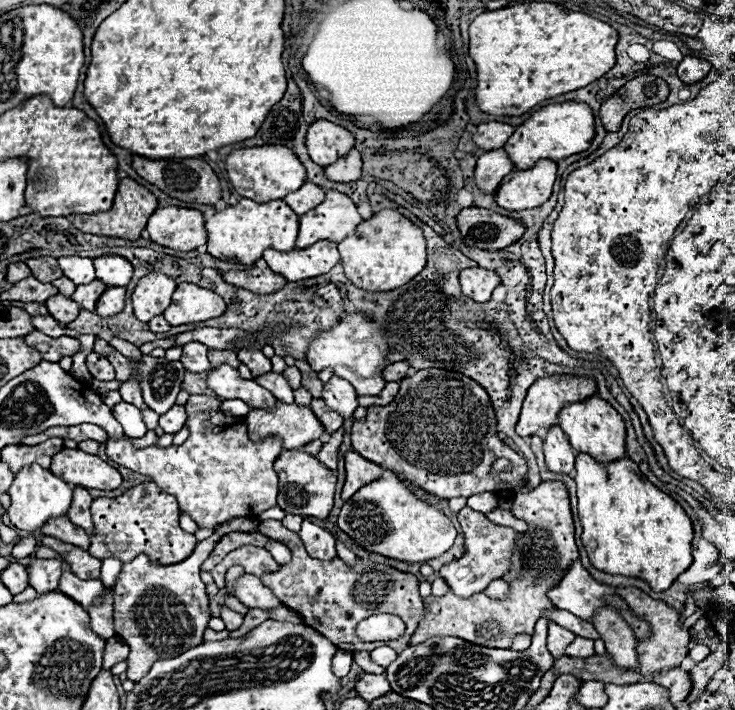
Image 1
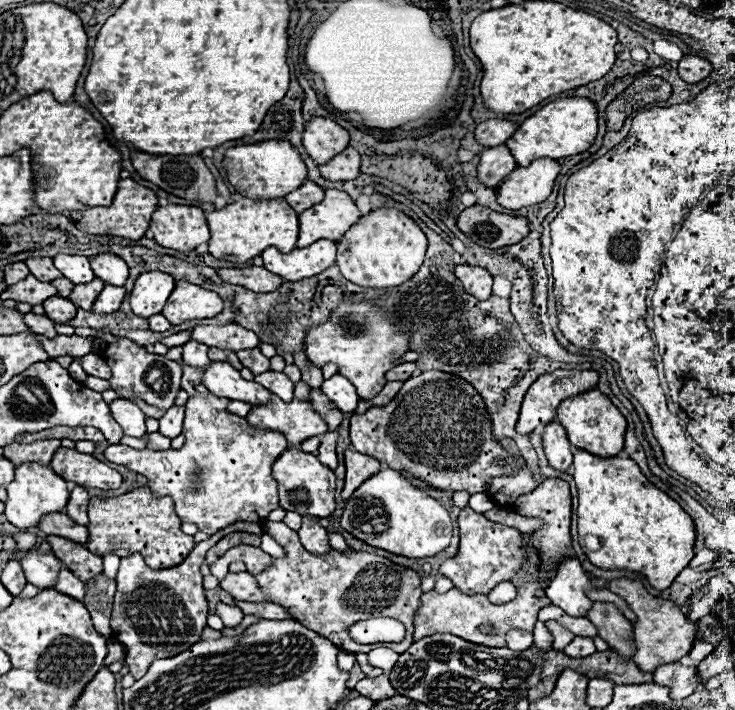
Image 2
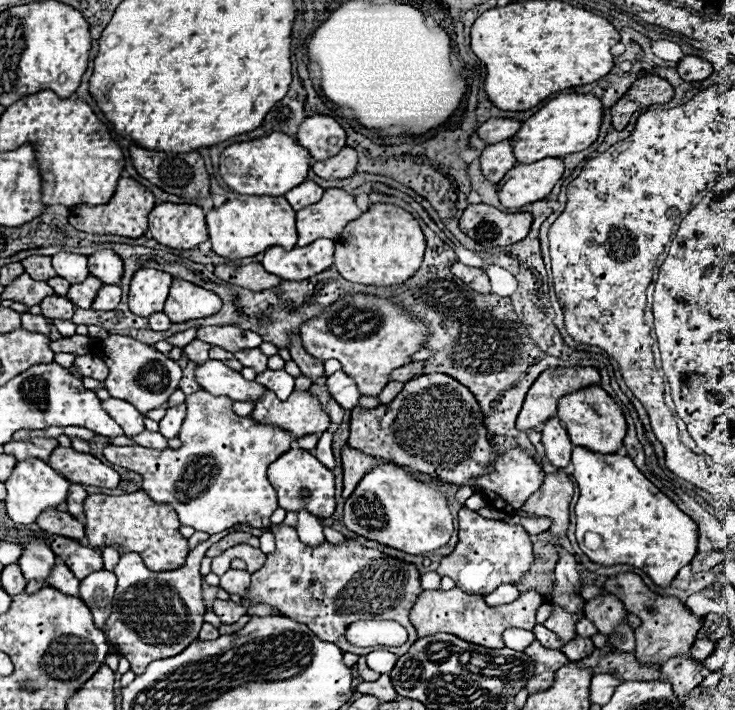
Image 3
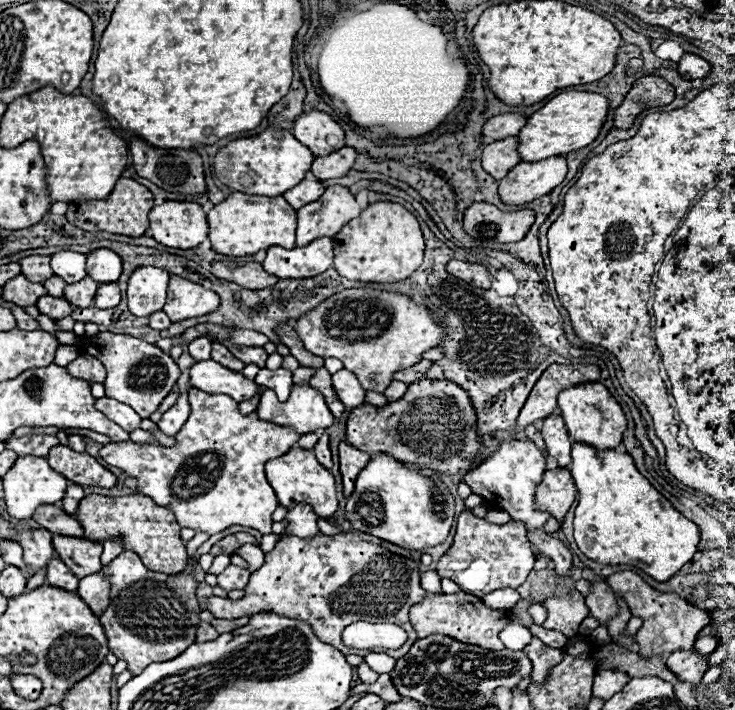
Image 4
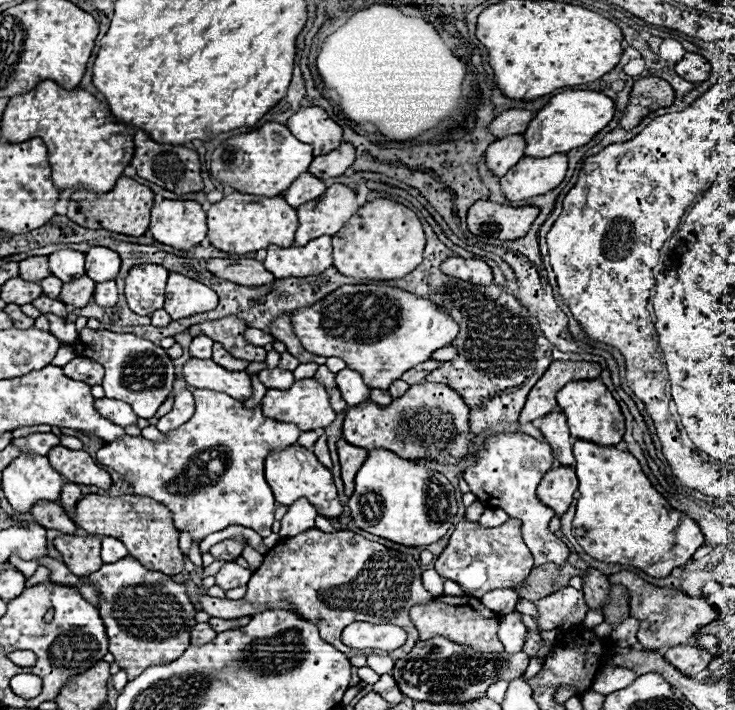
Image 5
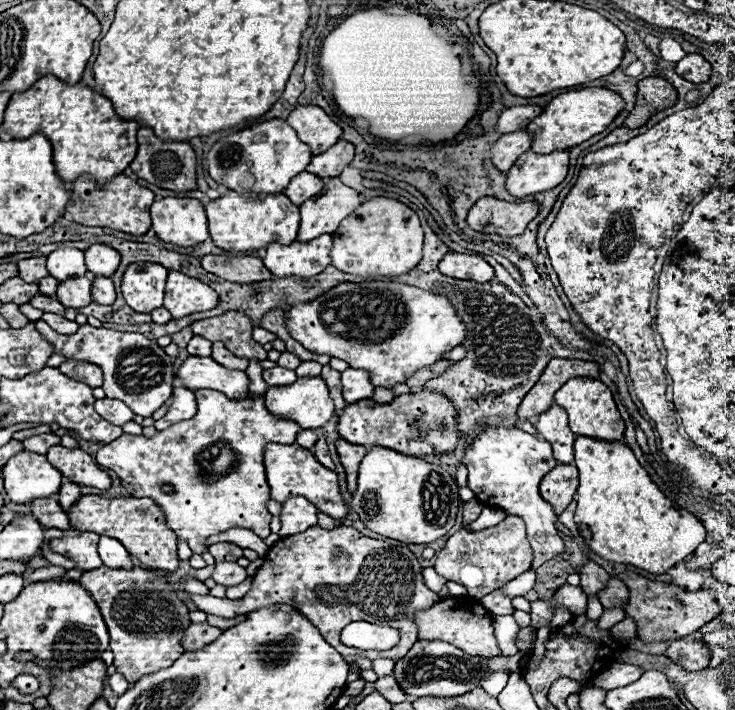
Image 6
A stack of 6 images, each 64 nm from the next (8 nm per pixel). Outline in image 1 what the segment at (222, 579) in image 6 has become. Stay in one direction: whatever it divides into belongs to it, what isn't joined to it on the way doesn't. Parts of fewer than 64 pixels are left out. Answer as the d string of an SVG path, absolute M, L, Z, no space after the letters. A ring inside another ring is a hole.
M242 574L236 584L234 584L234 596L250 606L250 608L260 608L260 610L272 610L272 608L278 608L282 606L268 588L262 586L260 578L252 576L252 574Z

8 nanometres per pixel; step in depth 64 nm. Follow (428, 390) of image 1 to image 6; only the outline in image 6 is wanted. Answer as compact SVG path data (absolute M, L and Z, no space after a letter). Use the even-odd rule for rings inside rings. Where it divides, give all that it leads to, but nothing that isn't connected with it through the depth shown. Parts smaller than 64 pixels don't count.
M402 394L396 396L390 404L378 404L374 400L360 400L354 404L346 404L344 410L336 412L338 416L338 432L344 440L362 444L370 448L370 444L382 444L388 448L396 448L398 452L424 456L436 452L450 452L458 444L456 430L456 410L446 400L444 394Z

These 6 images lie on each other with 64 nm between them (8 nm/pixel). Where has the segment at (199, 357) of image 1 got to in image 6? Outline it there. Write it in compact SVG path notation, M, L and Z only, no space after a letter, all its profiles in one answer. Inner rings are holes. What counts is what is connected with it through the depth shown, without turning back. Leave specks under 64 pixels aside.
M194 336L188 344L188 352L196 356L210 356L210 348L212 348L212 342L202 336Z

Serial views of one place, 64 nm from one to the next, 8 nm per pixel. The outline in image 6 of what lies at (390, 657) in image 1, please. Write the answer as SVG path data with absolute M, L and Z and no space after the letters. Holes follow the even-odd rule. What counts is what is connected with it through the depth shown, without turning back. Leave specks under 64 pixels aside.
M378 658L378 660L372 662L372 666L374 666L374 672L376 672L378 676L388 676L388 674L392 674L392 670L394 670L394 660Z

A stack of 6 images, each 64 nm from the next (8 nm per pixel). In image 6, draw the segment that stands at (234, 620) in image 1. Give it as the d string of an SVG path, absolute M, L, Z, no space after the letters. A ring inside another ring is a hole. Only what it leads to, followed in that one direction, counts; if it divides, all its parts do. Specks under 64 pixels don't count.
M312 526L306 532L278 540L272 546L272 550L268 550L268 554L264 556L264 568L260 568L258 574L254 576L254 584L252 584L250 592L240 600L216 598L216 596L210 596L210 594L208 596L190 594L188 598L194 602L194 606L198 610L204 610L206 614L216 614L216 616L222 616L222 618L234 618L238 614L260 610L262 606L268 606L268 604L290 604L296 610L300 610L320 630L320 634L344 656L344 660L350 664L350 668L356 670L358 674L360 674L360 666L354 664L358 658L368 658L368 660L392 658L396 662L400 656L404 656L408 652L408 648L412 648L412 644L418 640L416 638L418 628L414 624L414 612L426 610L440 600L438 594L432 592L424 584L420 560L406 546L394 546L394 544L388 544L386 540L376 540L376 538L364 536L362 532L358 532L350 526L334 526L332 530ZM356 620L368 620L372 624L388 624L392 628L398 628L400 630L400 642L390 650L358 650L358 648L340 644L340 640L338 640L340 630L348 622L356 622Z

